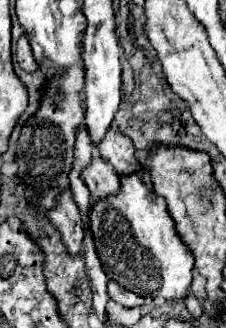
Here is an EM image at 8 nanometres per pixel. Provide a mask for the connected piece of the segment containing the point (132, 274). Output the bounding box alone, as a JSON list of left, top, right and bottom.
[91,176,195,302]

